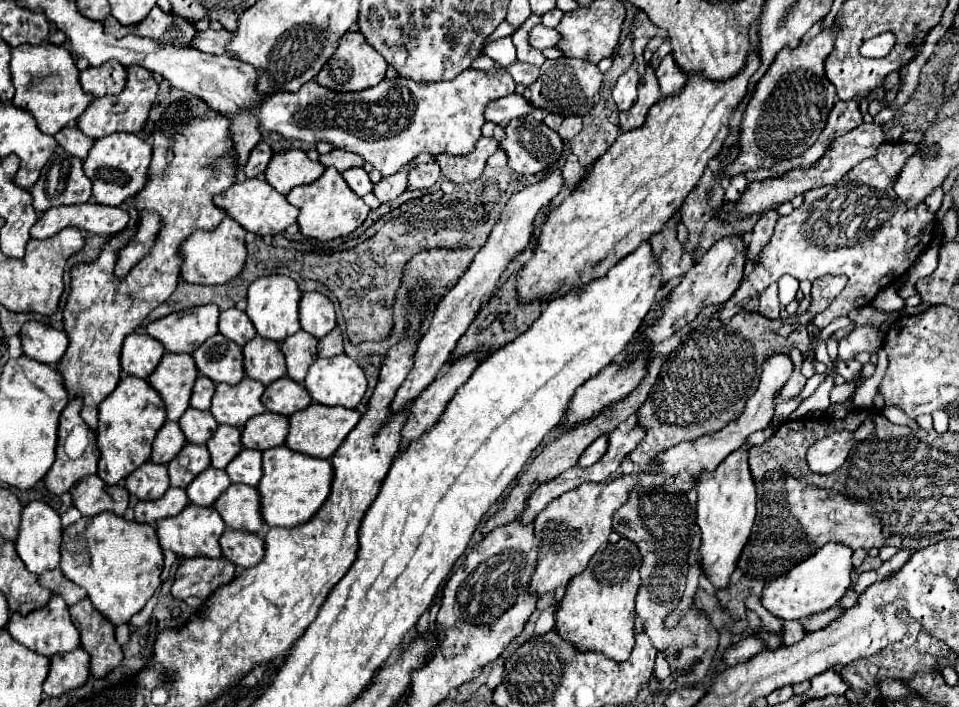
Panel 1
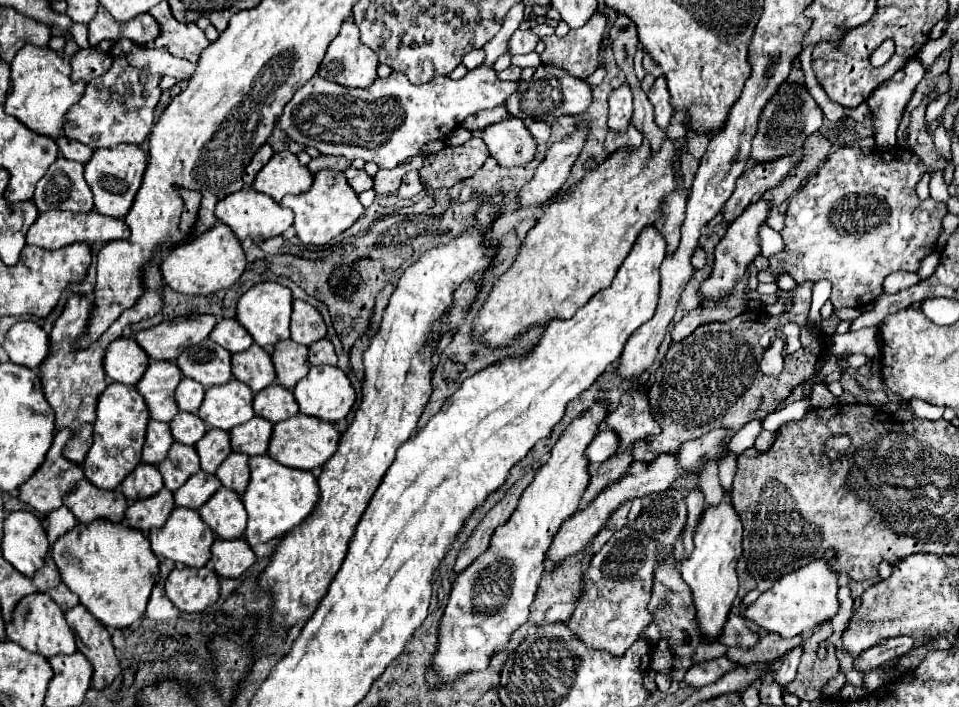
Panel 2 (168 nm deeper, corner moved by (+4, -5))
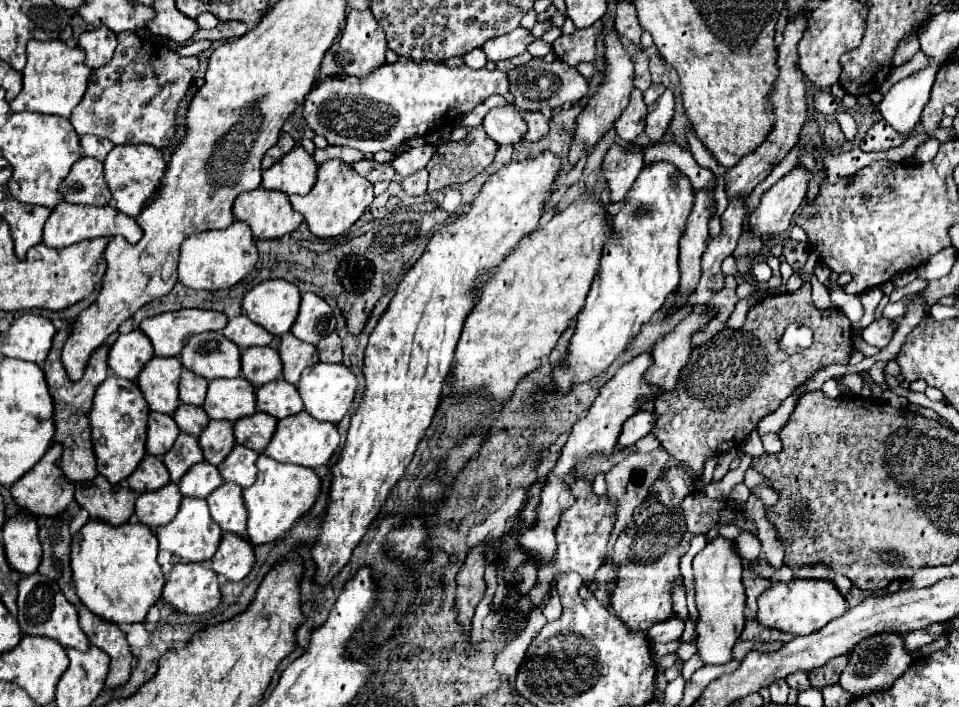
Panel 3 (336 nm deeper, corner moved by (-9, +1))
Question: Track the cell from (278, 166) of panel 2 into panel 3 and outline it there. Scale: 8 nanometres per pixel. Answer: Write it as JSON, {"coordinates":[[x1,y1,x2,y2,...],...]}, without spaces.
{"coordinates":[[296,145,286,157,262,173,262,187,284,191,286,195,306,195,316,181,318,165,314,159]]}

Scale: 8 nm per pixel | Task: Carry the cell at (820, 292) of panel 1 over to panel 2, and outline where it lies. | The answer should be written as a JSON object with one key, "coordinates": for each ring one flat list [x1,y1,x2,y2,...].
{"coordinates":[[805,281,795,289,793,309,785,315,771,317,763,309,745,311,725,323,701,325,683,341,673,343,655,371,655,383,647,393,653,419,663,423,663,429,659,435,647,435,645,439,639,439,631,451,633,459,649,463,659,453,677,453,681,443,697,439,717,427,731,429,730,440,745,423,773,413,787,399,795,385,813,377,817,373,817,361,821,355,825,355,827,345,821,337,811,335,807,329,801,329,801,349,785,357,785,369,781,375,769,377,759,369,763,355,763,347,759,345,761,335,797,319,803,319,805,327,813,285,813,281]]}

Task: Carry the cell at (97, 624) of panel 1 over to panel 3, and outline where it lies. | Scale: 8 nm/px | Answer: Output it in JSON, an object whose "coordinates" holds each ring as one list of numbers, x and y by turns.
{"coordinates":[[78,607,78,615,80,615,80,627,90,639,90,643,110,655,110,673,106,679,106,687,124,685,130,679,132,657,134,657,124,631,118,625,90,613,86,607]]}

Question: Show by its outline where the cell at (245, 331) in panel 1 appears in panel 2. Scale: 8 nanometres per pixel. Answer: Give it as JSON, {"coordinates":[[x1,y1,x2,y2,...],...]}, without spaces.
{"coordinates":[[221,319,217,321,215,329,211,331,209,339,213,339,217,345,225,347,231,353,245,351,253,345,253,337,245,331,245,327,237,319]]}

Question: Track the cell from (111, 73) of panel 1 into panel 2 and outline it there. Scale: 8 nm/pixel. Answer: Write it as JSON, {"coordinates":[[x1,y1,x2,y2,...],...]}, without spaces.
{"coordinates":[[79,49,73,59,71,59,71,67,73,67,73,73,71,73,71,79,73,81,83,81,83,83,89,83,91,79,95,77,101,77,107,69,113,63,113,59,103,53,101,49]]}

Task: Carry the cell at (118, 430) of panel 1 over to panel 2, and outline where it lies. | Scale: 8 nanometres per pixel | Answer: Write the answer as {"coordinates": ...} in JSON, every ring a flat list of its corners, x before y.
{"coordinates":[[111,383,105,393,101,393,99,403,97,403,97,419,93,425,93,445,85,457,85,477,101,489,115,489,121,485,121,481,141,463,141,449,145,443,145,433,147,433,147,423,149,423,149,411,145,399,135,391,133,385,125,383]]}

